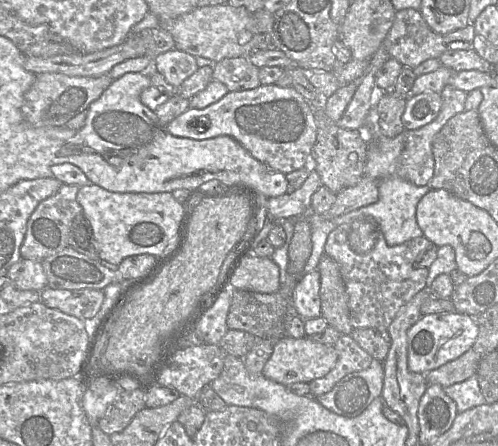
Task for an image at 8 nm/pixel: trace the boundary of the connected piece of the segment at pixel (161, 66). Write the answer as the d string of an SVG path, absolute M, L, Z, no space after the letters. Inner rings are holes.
M178 49L160 53L153 58L153 69L175 87L180 86L198 68L194 55Z

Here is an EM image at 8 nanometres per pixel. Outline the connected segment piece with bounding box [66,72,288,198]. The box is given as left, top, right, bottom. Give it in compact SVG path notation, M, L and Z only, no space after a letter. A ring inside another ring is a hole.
M129 72L112 81L102 95L87 109L84 125L71 143L81 151L66 156L66 163L79 167L90 180L112 192L172 192L176 189L194 191L210 180L218 180L226 187L243 187L254 191L262 198L279 197L288 189L286 174L277 171L254 158L237 140L228 135L195 140L177 137L166 130L166 124L140 100L141 93L150 86L148 73Z

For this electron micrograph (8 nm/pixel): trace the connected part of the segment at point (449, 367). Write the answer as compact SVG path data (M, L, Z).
M472 348L459 358L425 374L428 384L439 384L442 387L463 382L476 374L481 358Z

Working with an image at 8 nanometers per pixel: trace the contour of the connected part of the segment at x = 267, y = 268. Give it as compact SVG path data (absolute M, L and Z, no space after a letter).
M250 253L240 261L230 279L230 284L241 290L278 292L281 287L280 269L272 258Z

